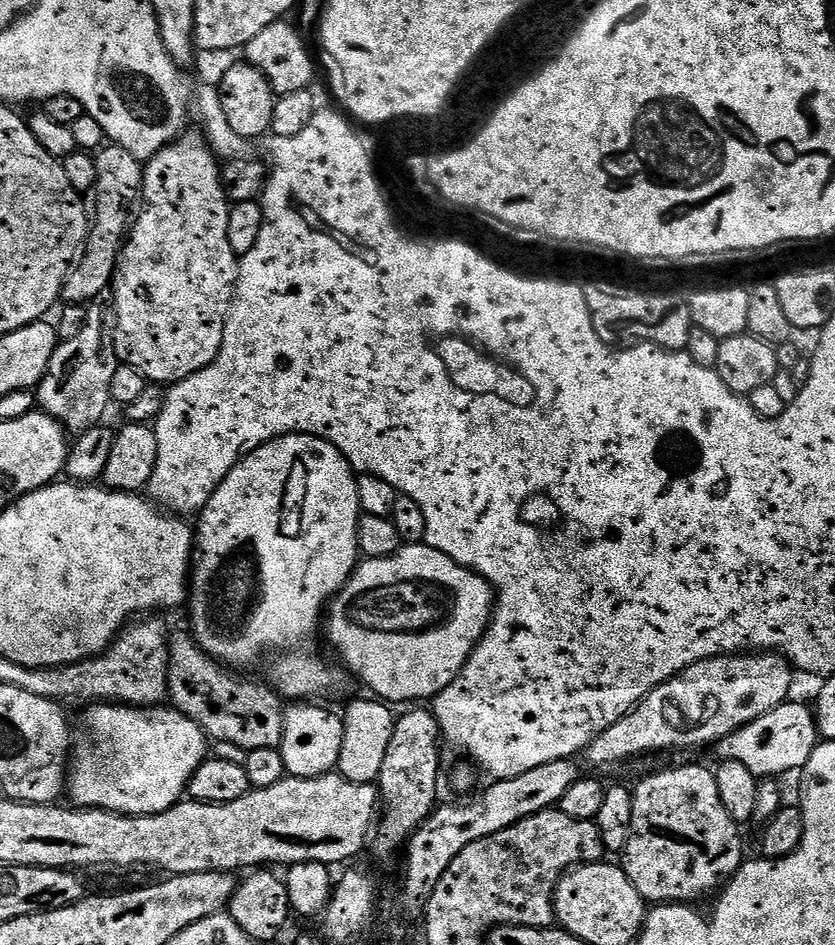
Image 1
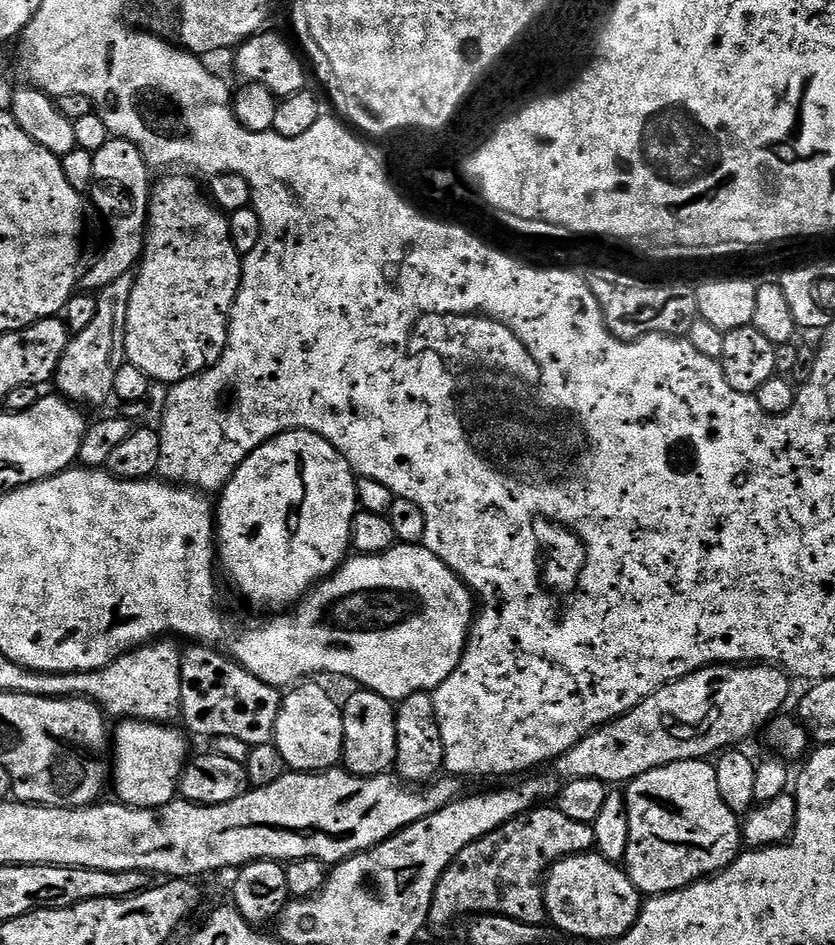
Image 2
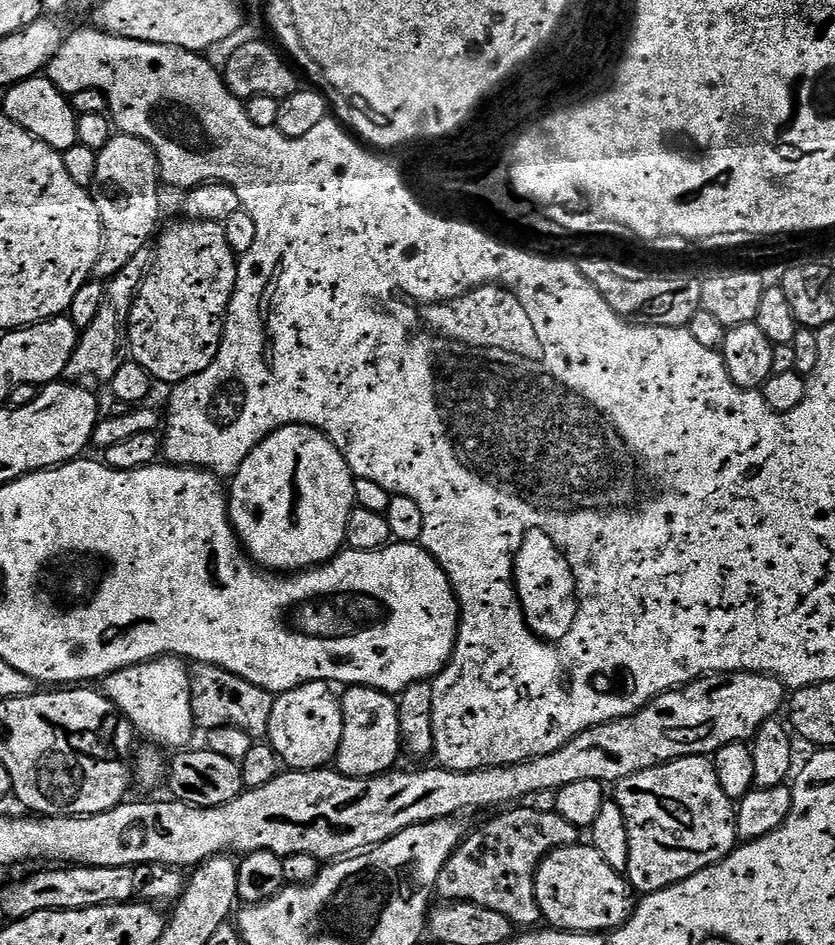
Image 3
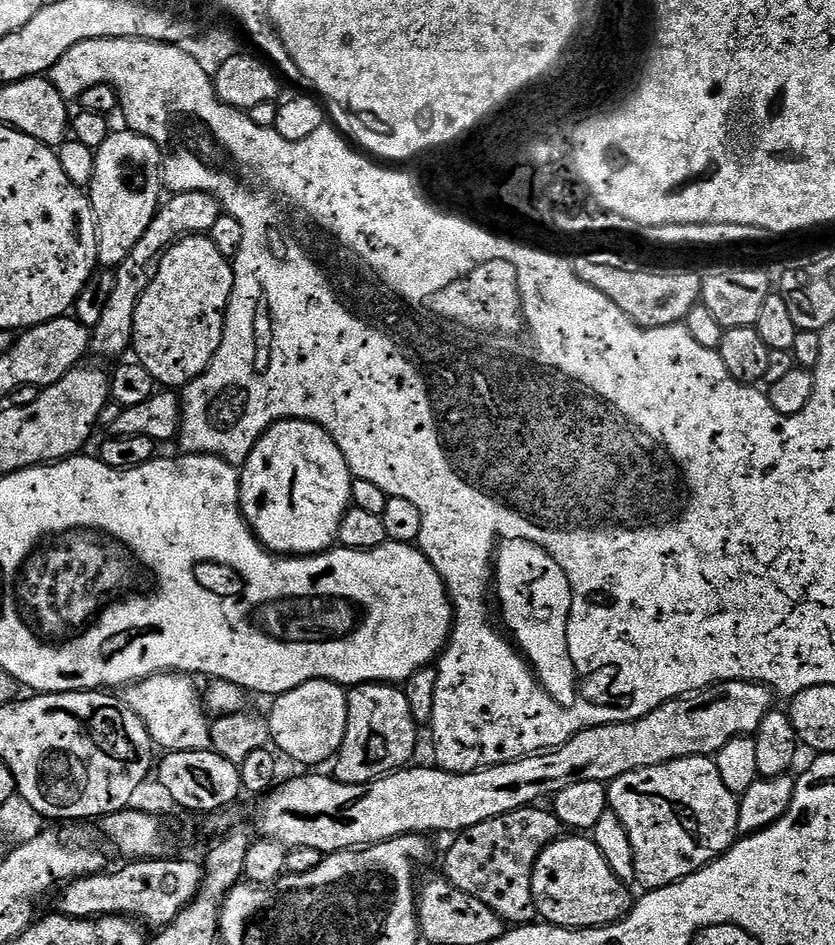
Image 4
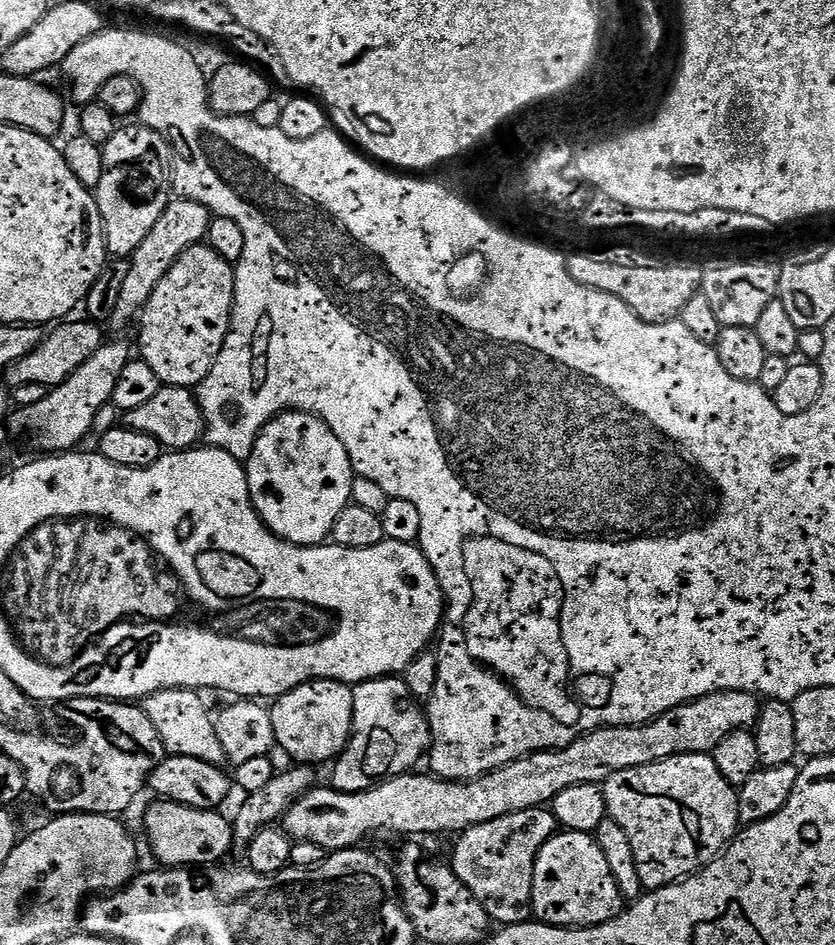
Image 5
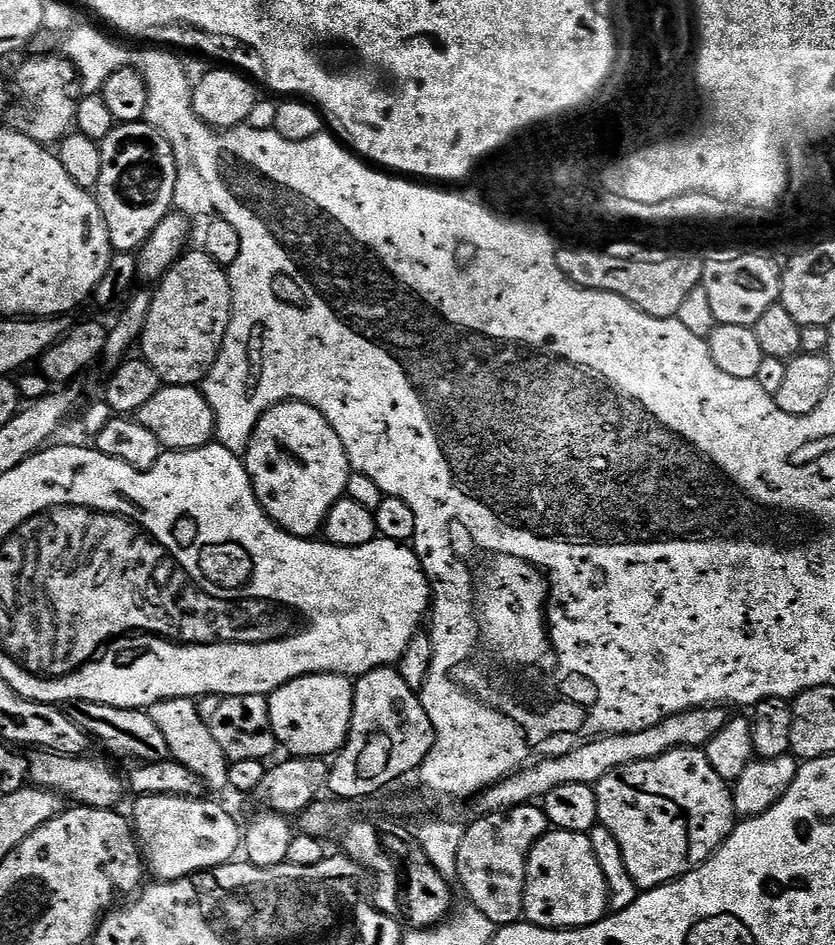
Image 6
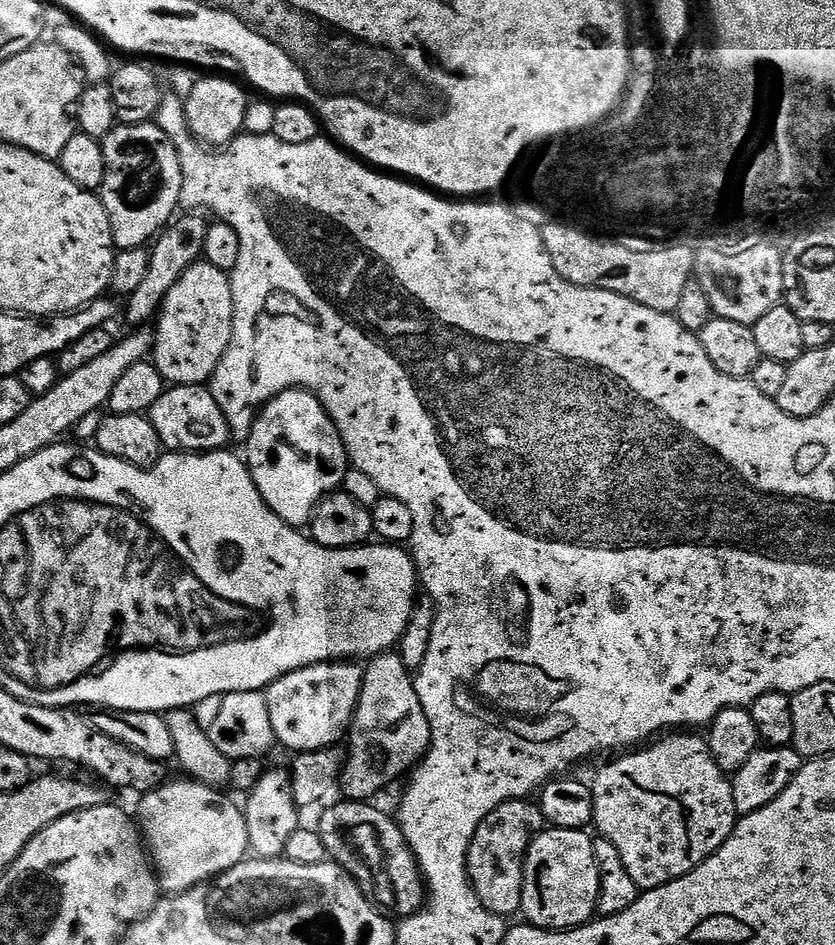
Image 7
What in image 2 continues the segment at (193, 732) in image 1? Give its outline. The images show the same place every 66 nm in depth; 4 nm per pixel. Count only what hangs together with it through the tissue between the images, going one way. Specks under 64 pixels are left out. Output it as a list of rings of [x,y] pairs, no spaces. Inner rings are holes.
[[[121,719],[117,724],[120,725],[114,728],[114,755],[110,760],[110,784],[113,789],[116,787],[115,799],[132,808],[160,808],[177,799],[180,775],[190,759],[189,737],[168,722]]]

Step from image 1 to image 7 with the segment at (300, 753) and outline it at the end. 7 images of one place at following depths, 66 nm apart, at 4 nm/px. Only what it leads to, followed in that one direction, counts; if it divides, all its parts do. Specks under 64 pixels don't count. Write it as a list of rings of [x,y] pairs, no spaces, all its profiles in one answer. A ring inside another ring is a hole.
[[[356,662],[311,664],[278,678],[278,682],[271,684],[264,692],[266,704],[269,706],[270,723],[276,735],[276,744],[280,748],[281,746],[289,748],[292,754],[320,751],[323,748],[339,745],[352,727],[352,719],[356,713],[363,681],[364,668]]]

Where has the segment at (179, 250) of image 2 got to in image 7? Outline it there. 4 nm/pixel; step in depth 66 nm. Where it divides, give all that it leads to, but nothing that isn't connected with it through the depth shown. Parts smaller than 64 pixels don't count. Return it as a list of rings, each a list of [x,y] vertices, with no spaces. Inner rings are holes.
[[[207,262],[191,264],[170,286],[154,324],[151,363],[169,385],[203,384],[212,379],[232,337],[232,281],[229,273]],[[160,320],[160,321],[159,321]],[[157,323],[157,324],[156,324]]]

